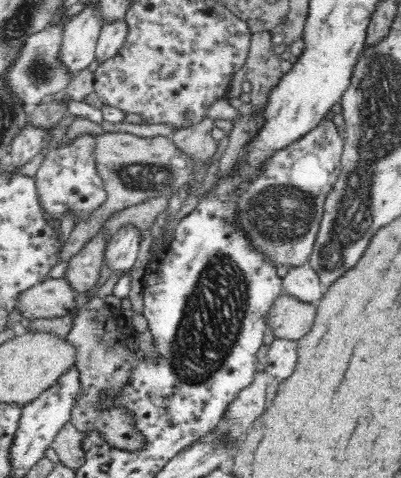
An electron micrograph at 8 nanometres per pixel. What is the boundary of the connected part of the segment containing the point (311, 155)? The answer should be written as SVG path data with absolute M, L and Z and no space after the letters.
M324 118L298 144L290 144L290 148L272 156L264 174L238 198L242 228L246 228L254 248L262 248L278 268L294 268L310 260L324 214L324 200L342 170L342 152L342 128Z

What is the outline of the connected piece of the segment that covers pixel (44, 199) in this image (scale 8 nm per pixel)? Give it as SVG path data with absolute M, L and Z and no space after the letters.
M98 134L96 136L82 136L78 140L72 140L64 148L50 148L46 154L38 174L36 174L36 188L38 198L44 208L44 212L54 218L62 220L68 212L76 214L76 224L84 218L92 216L92 210L102 206L106 202L106 188L102 182L102 176L98 172L98 160L96 160L96 148L98 148Z

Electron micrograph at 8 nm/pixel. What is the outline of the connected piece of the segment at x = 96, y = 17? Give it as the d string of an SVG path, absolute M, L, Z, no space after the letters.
M100 2L82 4L82 10L66 22L60 60L66 62L72 76L80 74L96 60L102 26L104 18L100 14Z

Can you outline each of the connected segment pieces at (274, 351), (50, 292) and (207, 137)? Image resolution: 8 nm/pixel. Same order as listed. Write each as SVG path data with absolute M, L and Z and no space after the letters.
M276 338L268 346L268 364L266 364L266 374L270 380L286 380L298 364L298 342L296 340L286 340L286 338Z
M50 278L36 284L18 302L18 312L26 320L64 318L76 308L76 290L66 278Z
M206 118L206 120L196 122L190 128L174 130L170 140L174 144L178 144L178 148L182 148L182 152L194 156L194 160L210 162L218 154L218 148L220 148L220 142L212 138L214 128L216 128L214 120Z

